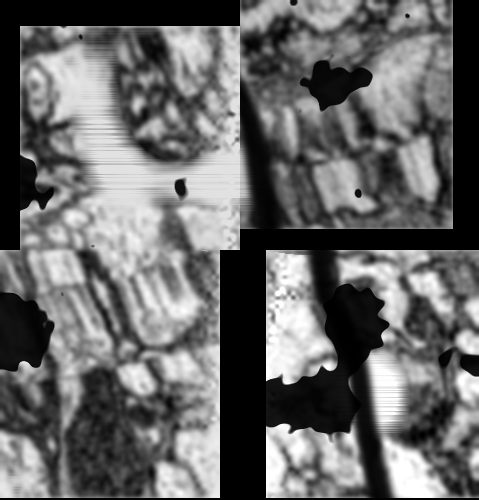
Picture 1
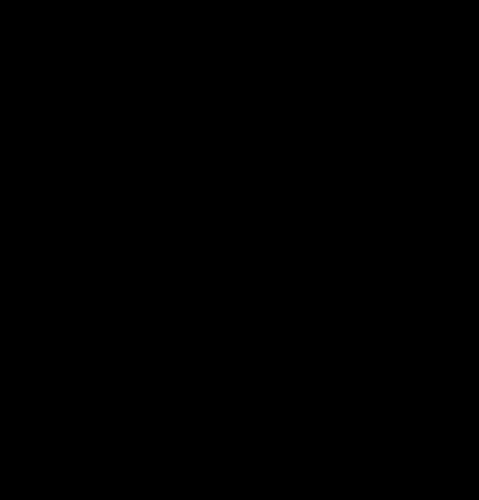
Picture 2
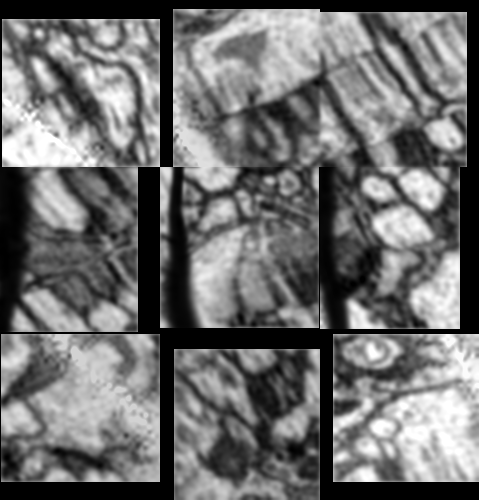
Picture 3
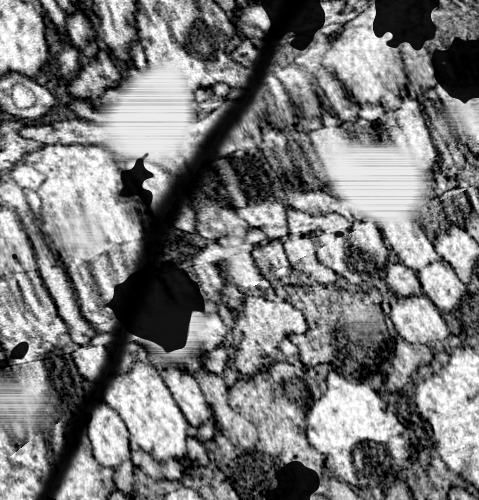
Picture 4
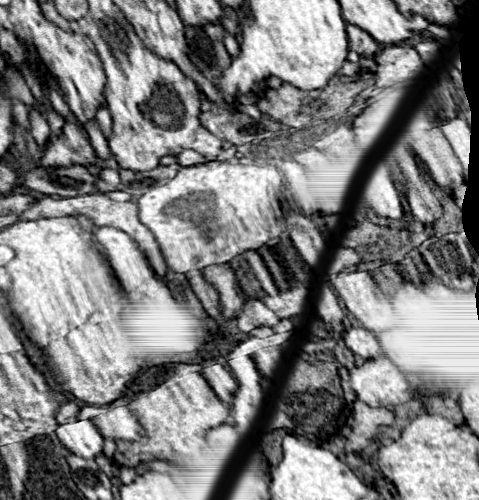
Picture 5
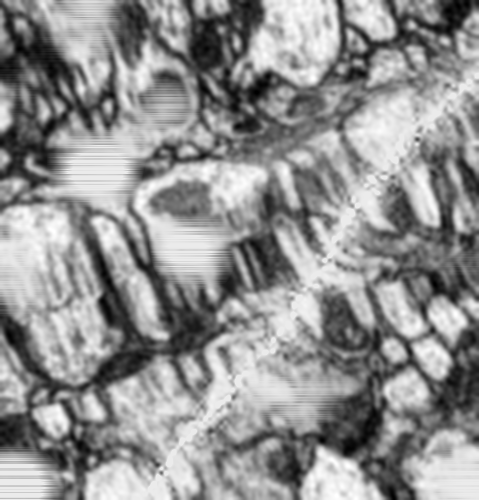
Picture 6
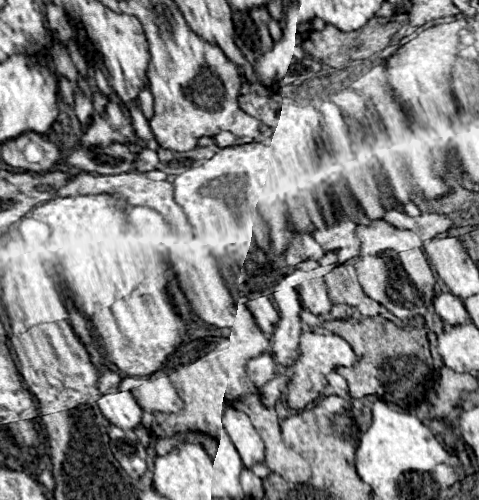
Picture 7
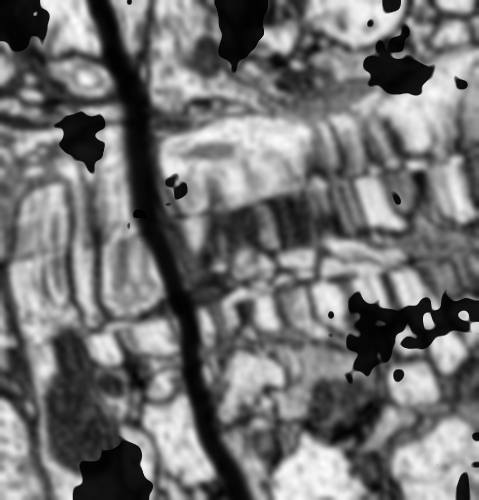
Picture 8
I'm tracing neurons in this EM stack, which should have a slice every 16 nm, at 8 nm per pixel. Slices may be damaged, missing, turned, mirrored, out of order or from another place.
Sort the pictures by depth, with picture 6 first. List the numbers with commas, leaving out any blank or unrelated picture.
6, 5, 7, 1, 3, 4, 8

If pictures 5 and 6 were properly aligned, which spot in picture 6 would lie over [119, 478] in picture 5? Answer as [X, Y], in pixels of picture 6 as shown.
[85, 462]

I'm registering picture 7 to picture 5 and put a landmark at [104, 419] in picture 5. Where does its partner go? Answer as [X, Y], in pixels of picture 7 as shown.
[144, 390]

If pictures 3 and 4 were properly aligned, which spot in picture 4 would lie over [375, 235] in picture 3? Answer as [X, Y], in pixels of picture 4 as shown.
[394, 325]

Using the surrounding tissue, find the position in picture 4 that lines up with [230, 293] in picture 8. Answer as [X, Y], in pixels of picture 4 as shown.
[203, 251]

